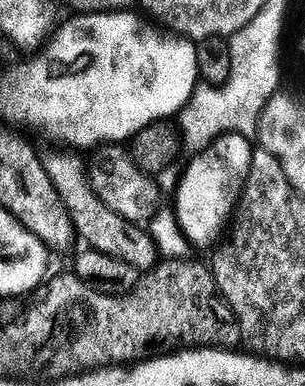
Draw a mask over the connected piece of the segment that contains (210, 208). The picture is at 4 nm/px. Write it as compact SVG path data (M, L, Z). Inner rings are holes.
M228 133L200 149L194 155L196 158L191 163L186 163L179 180L179 189L173 195L173 211L192 247L214 247L220 241L219 233L228 229L239 199L243 196L243 185L247 183L251 171L251 161L255 155L251 143L250 137Z

